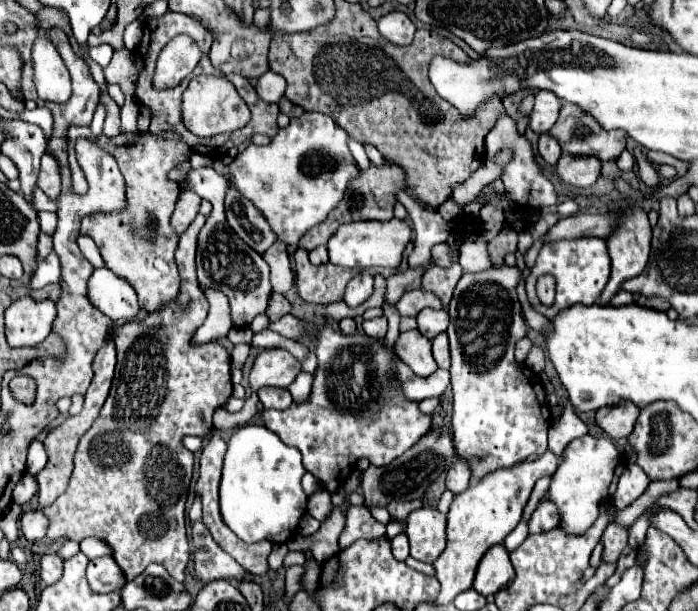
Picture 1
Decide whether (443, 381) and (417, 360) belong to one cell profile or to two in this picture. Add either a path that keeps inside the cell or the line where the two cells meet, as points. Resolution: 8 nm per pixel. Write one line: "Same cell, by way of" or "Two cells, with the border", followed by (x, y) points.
Two cells, with the border (395, 358), (399, 358), (405, 365), (408, 365), (415, 375), (429, 376), (438, 368)

